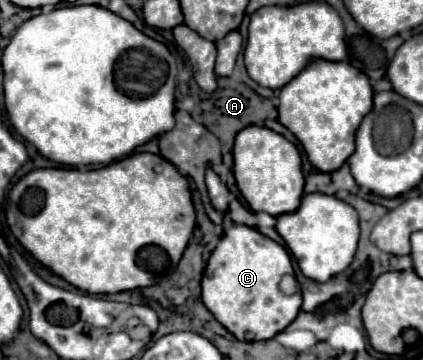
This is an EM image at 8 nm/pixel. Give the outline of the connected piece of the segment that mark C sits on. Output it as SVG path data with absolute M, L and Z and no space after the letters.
M233 223L225 231L225 235L221 237L221 241L217 243L217 247L213 249L213 253L207 261L205 275L201 281L201 289L203 289L201 299L203 299L205 307L215 315L215 319L229 333L233 333L239 341L273 339L279 331L283 331L297 317L297 313L301 309L301 295L283 295L283 291L279 289L279 281L283 275L293 275L291 257L285 251L285 247L281 247L279 243L265 237L263 233L259 233L253 227Z

